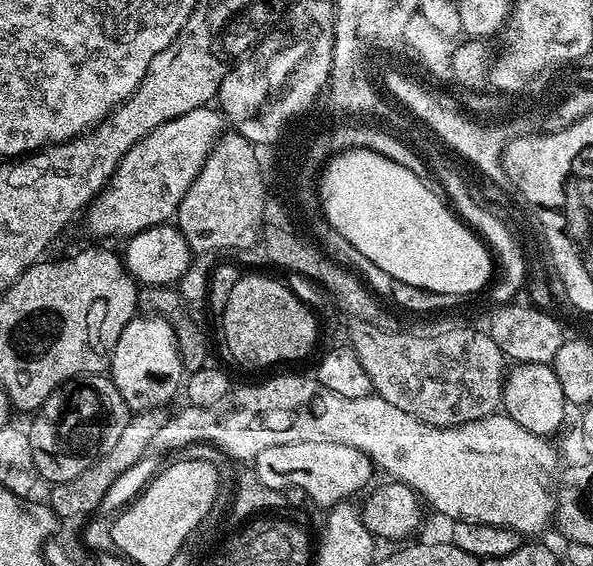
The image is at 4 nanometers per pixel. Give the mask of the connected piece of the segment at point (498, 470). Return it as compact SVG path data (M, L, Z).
M278 374L275 378L270 378L267 382L258 382L255 386L238 386L235 385L230 393L226 394L216 404L211 406L191 406L183 405L183 410L175 416L171 422L162 422L155 434L153 445L159 446L162 450L178 449L178 452L185 451L186 446L192 445L194 442L206 442L219 449L227 455L231 460L237 460L239 463L253 463L256 456L260 456L260 452L264 452L264 448L276 448L284 444L296 444L297 442L331 442L332 444L348 444L352 448L362 450L366 453L370 461L374 463L379 471L386 473L387 479L402 482L406 486L411 486L414 493L419 499L434 510L439 510L444 517L450 518L454 522L475 522L476 524L496 524L504 528L512 528L517 534L523 536L538 536L546 525L550 526L555 521L555 503L556 503L556 475L560 470L558 464L558 454L549 446L547 439L541 434L533 434L528 432L528 428L520 428L520 424L516 424L516 420L512 420L504 412L495 412L489 414L486 418L480 420L472 420L465 422L459 426L433 426L427 422L422 422L416 416L408 416L408 412L400 412L400 408L396 408L396 404L388 404L388 400L378 397L377 394L371 393L368 396L340 396L340 392L332 392L332 388L324 388L324 384L320 384L317 377L310 376L305 378L302 374Z

